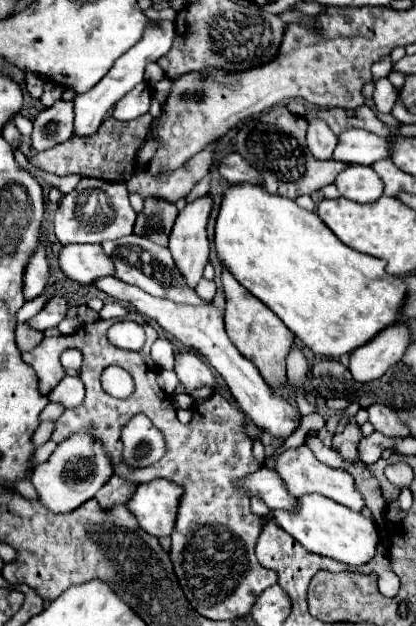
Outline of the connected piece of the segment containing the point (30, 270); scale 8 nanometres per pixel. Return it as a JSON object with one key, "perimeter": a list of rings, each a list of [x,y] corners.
{"perimeter":[[[39,245],[37,253],[29,261],[29,265],[25,269],[25,277],[23,277],[23,293],[25,293],[27,301],[31,301],[43,293],[43,287],[47,283],[47,273],[49,273],[49,265],[47,265],[47,257],[45,257],[45,247]]]}

